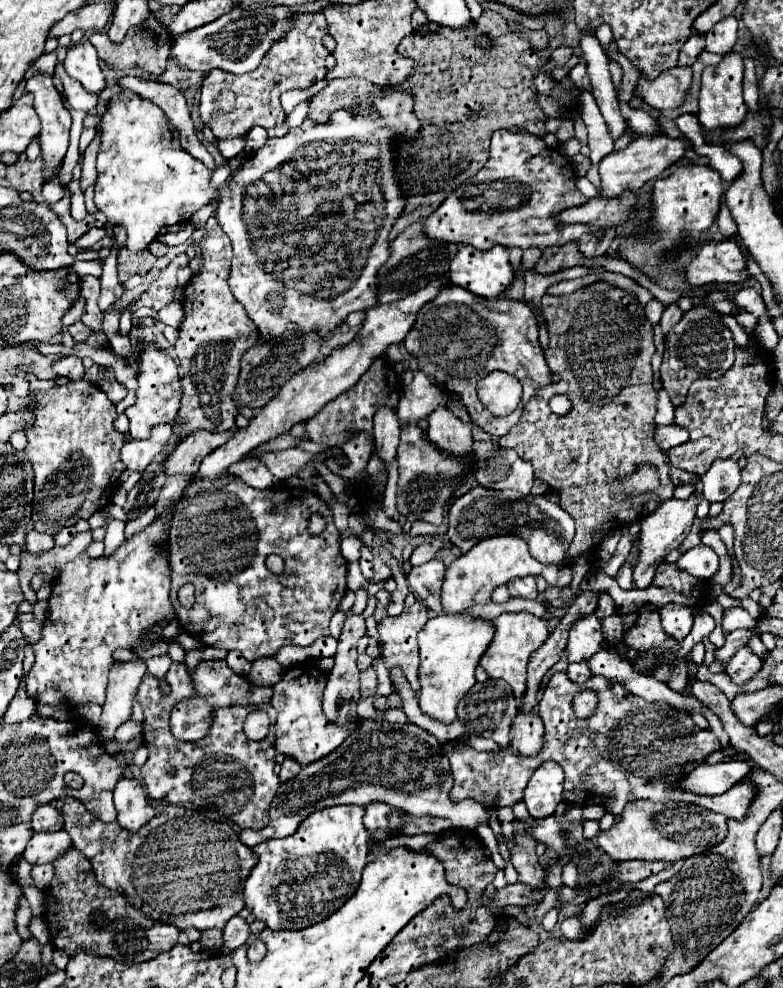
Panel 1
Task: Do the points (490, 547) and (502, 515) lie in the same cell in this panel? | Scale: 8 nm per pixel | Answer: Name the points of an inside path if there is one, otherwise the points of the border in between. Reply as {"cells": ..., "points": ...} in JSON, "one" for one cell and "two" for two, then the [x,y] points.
{"cells":"two","points":[[463,553],[472,550],[485,538],[492,538],[493,536],[519,536],[528,544],[531,556],[543,564]]}

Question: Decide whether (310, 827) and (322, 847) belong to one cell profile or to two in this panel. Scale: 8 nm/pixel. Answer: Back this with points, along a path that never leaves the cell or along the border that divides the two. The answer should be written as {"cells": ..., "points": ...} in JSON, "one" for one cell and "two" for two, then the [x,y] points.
{"cells":"one","points":[[321,836]]}

